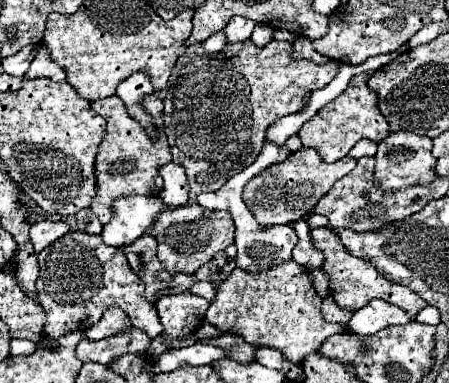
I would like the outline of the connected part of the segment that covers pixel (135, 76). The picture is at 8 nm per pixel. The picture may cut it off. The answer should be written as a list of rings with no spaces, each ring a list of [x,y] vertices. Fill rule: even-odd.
[[[136,71],[132,73],[128,79],[124,79],[118,87],[116,87],[116,95],[128,105],[128,111],[130,115],[140,121],[140,125],[146,127],[148,133],[152,133],[152,137],[156,137],[158,133],[154,131],[152,123],[150,123],[150,117],[144,113],[144,109],[140,107],[140,99],[142,95],[148,95],[148,93],[154,93],[154,87],[150,83],[150,77],[148,73],[144,71]]]

